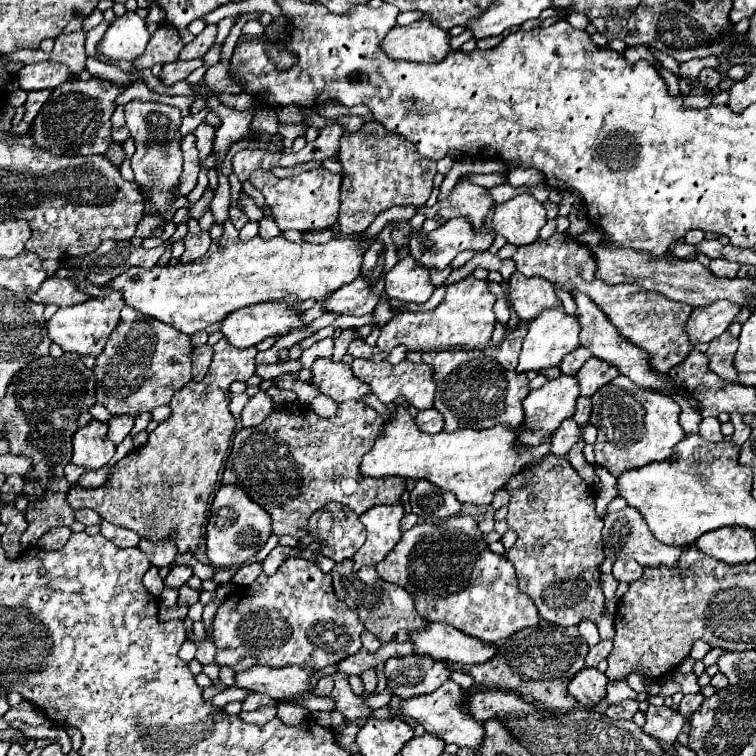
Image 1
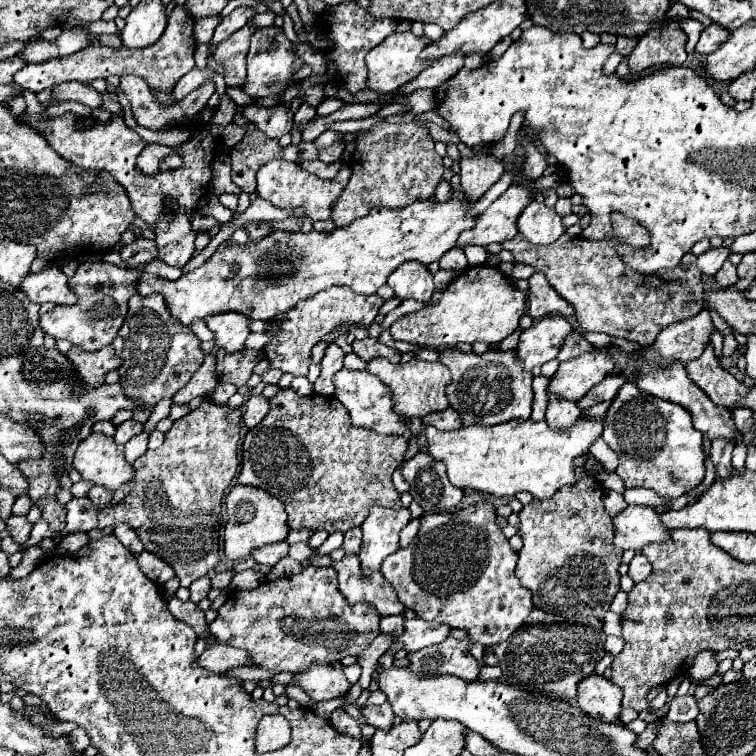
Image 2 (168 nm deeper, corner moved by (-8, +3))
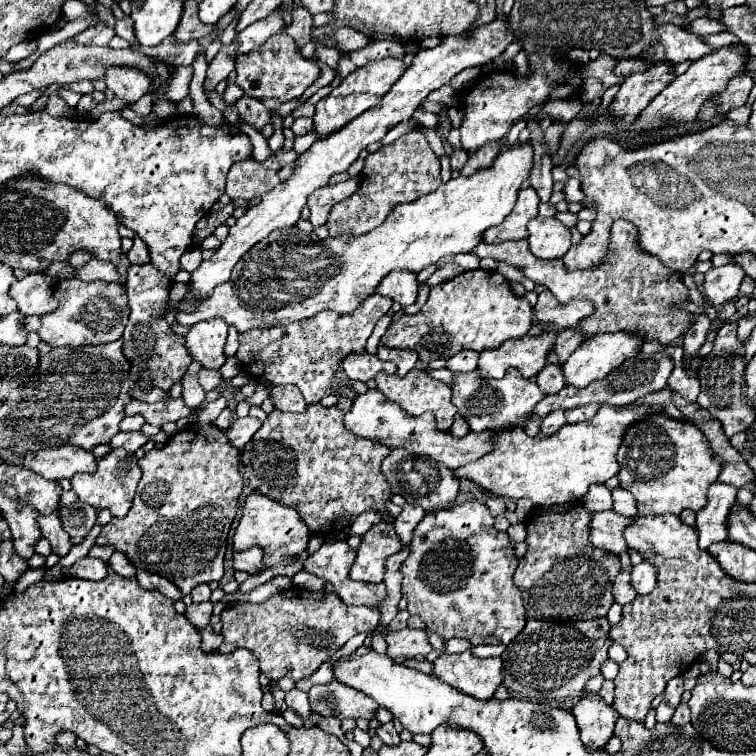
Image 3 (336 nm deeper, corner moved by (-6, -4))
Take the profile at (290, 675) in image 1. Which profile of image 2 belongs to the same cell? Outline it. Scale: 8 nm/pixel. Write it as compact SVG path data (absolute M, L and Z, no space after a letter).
M312 664L306 670L294 674L292 684L302 688L314 702L330 700L350 690L350 684L342 672L342 666Z

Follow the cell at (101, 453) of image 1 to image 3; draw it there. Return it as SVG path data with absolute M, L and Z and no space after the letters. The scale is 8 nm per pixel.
M112 449L106 457L102 457L98 461L98 471L94 475L78 473L70 479L70 483L72 483L72 491L78 495L80 503L92 505L94 509L108 509L112 513L112 517L124 517L128 513L128 509L132 507L132 499L134 499L134 491L140 481L140 475L142 475L142 471L138 467L138 459L128 455L126 451Z

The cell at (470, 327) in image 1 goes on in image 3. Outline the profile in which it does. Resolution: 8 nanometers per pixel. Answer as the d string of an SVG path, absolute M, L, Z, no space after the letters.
M474 269L474 271L464 271L436 287L430 289L430 307L422 309L416 315L402 315L398 321L392 321L384 337L380 339L382 345L390 349L412 349L418 353L420 361L434 361L434 359L444 359L452 357L462 349L472 349L472 351L484 351L484 349L494 349L500 347L506 339L512 337L524 337L532 327L532 307L524 297L516 297L506 283L504 275L498 271L484 271L484 269Z

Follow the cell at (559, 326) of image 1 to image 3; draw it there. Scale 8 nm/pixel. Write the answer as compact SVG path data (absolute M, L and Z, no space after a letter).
M554 331L540 337L524 335L522 339L508 339L498 349L484 349L480 353L478 371L482 379L500 379L506 369L514 367L522 377L534 377L544 365L554 345Z

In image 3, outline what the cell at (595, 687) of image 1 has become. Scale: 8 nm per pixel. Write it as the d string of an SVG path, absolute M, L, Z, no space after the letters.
M584 695L572 707L572 713L582 735L580 739L584 747L588 747L588 751L598 751L610 741L614 723L620 717L610 705L600 699L600 695Z

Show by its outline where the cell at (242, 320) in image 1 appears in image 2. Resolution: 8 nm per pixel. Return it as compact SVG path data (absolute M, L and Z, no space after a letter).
M224 312L224 314L216 314L210 316L206 320L208 328L214 332L214 342L216 346L228 350L228 352L236 352L236 350L244 350L244 342L248 338L250 330L250 318L242 316L238 312Z

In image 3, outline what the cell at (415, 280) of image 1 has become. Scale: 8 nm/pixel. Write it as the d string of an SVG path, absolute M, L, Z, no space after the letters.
M390 271L390 275L386 275L386 279L382 279L382 283L378 285L376 293L390 297L392 301L400 303L402 307L408 307L416 301L416 295L418 295L416 273L412 273L412 271Z

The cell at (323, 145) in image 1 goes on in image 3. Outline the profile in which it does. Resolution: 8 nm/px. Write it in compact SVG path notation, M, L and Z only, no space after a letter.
M278 151L264 163L256 163L252 157L244 163L236 163L228 173L230 199L252 199L254 195L264 195L278 183L286 181L290 171L294 171L298 155L292 151Z

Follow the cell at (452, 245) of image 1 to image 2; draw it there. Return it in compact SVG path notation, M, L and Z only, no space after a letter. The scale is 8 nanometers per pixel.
M510 186L496 202L492 202L484 214L476 216L476 224L462 232L462 250L478 244L488 246L494 242L504 242L518 234L516 216L530 204L532 194L526 186Z

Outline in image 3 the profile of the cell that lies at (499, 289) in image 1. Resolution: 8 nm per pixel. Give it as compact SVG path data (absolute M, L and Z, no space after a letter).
M460 351L446 363L446 369L452 371L452 373L474 371L476 363L478 363L478 353L476 351Z

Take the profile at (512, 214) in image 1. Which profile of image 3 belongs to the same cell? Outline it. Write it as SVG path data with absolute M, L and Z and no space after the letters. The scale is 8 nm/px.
M538 215L528 223L528 233L530 251L538 259L562 259L572 245L570 229L558 219L544 219Z

